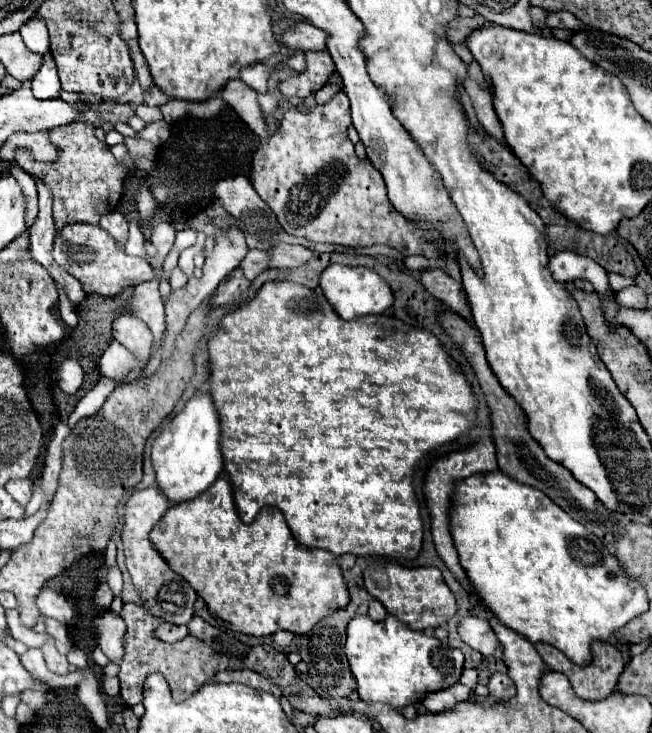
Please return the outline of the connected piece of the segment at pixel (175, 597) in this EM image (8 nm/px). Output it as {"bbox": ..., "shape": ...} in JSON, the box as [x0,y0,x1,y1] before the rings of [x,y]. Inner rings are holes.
{"bbox":[120,486,198,624],"shape":[[[150,486],[146,490],[138,490],[134,492],[124,508],[124,524],[122,524],[122,532],[120,532],[120,540],[124,546],[124,556],[126,556],[126,568],[132,576],[134,586],[138,588],[142,600],[144,600],[144,608],[170,624],[188,624],[194,616],[194,602],[198,598],[198,594],[194,592],[192,586],[188,586],[188,582],[178,576],[176,572],[172,572],[164,558],[152,548],[152,542],[148,540],[150,530],[154,528],[154,524],[166,514],[166,510],[170,508],[168,498],[164,498],[164,494],[156,488]]]}

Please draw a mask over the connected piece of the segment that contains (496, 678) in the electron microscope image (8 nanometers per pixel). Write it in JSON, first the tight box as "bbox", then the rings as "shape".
{"bbox":[488,672,516,700],"shape":[[[500,672],[492,674],[488,688],[490,688],[490,694],[494,698],[498,698],[498,700],[508,700],[508,698],[514,698],[516,696],[514,682],[506,674],[500,674]]]}

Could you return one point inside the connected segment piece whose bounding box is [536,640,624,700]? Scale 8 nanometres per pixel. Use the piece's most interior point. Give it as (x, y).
(593, 682)

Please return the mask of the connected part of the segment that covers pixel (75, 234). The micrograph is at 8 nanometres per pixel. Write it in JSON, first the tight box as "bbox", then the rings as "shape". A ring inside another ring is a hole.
{"bbox":[54,224,154,296],"shape":[[[68,224],[64,232],[58,232],[54,240],[54,260],[80,280],[84,292],[96,292],[100,296],[116,296],[126,286],[136,286],[154,278],[152,268],[144,258],[128,256],[104,228],[92,224]]]}

